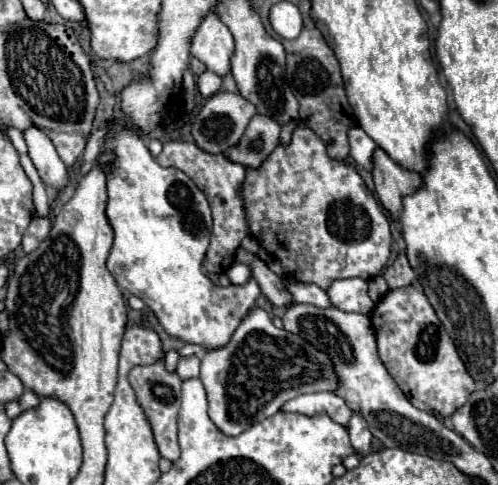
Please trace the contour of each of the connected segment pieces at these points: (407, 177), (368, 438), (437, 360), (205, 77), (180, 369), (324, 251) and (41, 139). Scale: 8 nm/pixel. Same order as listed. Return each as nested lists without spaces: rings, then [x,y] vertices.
[[[377,146],[373,152],[371,174],[373,174],[373,182],[381,198],[381,204],[397,220],[401,212],[401,198],[409,192],[415,192],[421,186],[419,172],[399,166],[393,158],[389,158],[389,154],[383,148]]]
[[[353,414],[353,418],[351,418],[351,422],[349,422],[349,428],[347,428],[347,430],[349,430],[351,446],[355,448],[355,454],[357,454],[359,458],[369,456],[369,454],[373,454],[373,452],[375,452],[373,436],[371,436],[371,432],[369,432],[369,428],[367,428],[367,424],[365,424],[363,416]]]
[[[403,286],[389,290],[381,302],[377,302],[371,324],[377,336],[381,362],[415,408],[441,412],[449,418],[461,404],[465,404],[469,394],[477,390],[477,382],[469,376],[453,340],[421,288]]]
[[[205,70],[201,76],[197,76],[197,88],[203,96],[213,96],[221,86],[221,78],[211,72],[211,70]]]
[[[193,354],[193,356],[183,356],[177,364],[177,374],[187,380],[187,378],[195,378],[199,376],[199,366],[201,366],[201,360]]]
[[[299,126],[293,132],[291,142],[287,146],[277,144],[259,168],[247,166],[239,196],[245,206],[249,234],[281,264],[285,278],[293,284],[317,284],[319,288],[329,290],[329,286],[341,278],[357,276],[371,280],[389,260],[391,232],[383,208],[353,166],[329,158],[323,140],[311,128]]]
[[[29,126],[27,130],[23,130],[23,138],[27,142],[27,150],[29,150],[29,158],[33,160],[41,180],[57,190],[63,190],[65,184],[69,182],[67,178],[67,168],[63,164],[63,160],[59,158],[53,142],[49,140],[49,136],[37,128],[37,126]]]

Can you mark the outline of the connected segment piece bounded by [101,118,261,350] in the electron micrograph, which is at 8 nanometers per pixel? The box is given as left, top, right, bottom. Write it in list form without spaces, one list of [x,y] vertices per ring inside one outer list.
[[[113,118],[107,122],[107,134],[101,146],[101,152],[113,152],[115,160],[101,164],[107,180],[107,220],[113,228],[115,240],[107,258],[107,268],[115,276],[117,284],[139,296],[157,316],[159,324],[167,330],[167,334],[183,338],[191,344],[203,344],[207,350],[219,348],[229,342],[229,336],[235,332],[237,324],[249,312],[249,308],[259,298],[257,282],[251,278],[243,286],[221,288],[215,286],[203,272],[203,258],[209,246],[211,236],[211,210],[205,194],[193,184],[189,176],[185,176],[177,168],[163,168],[155,162],[143,138],[125,128],[121,120]]]

